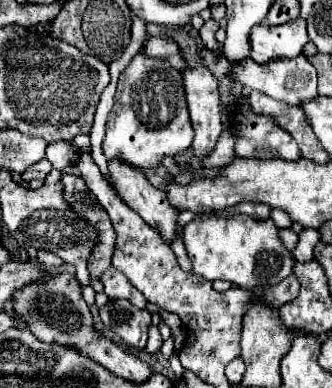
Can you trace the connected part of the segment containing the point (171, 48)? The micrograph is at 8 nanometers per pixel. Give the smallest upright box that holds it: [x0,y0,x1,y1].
[144,38,186,70]

